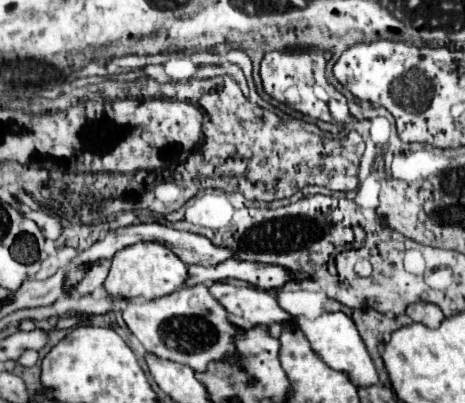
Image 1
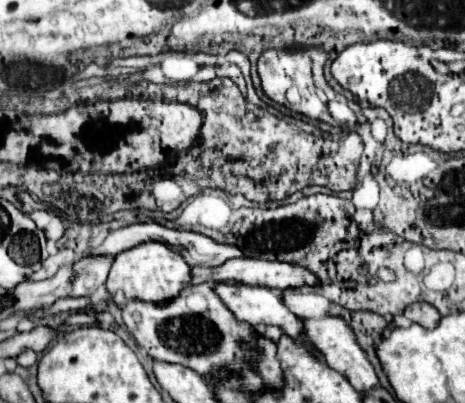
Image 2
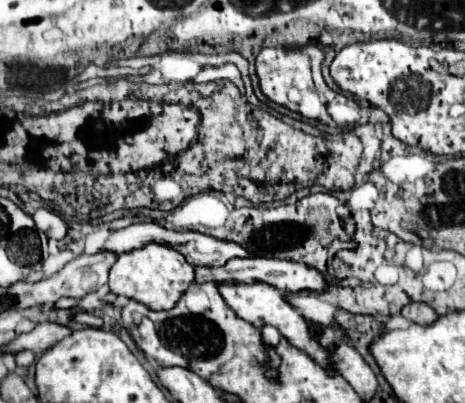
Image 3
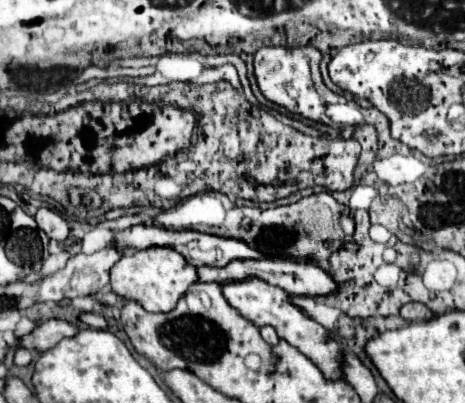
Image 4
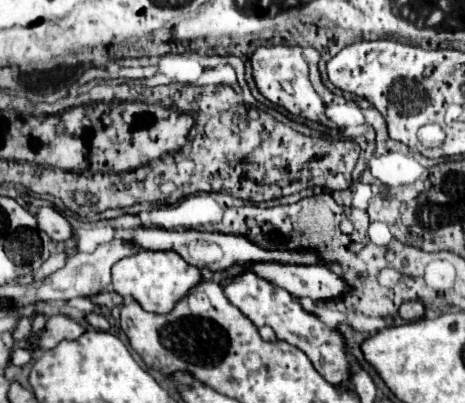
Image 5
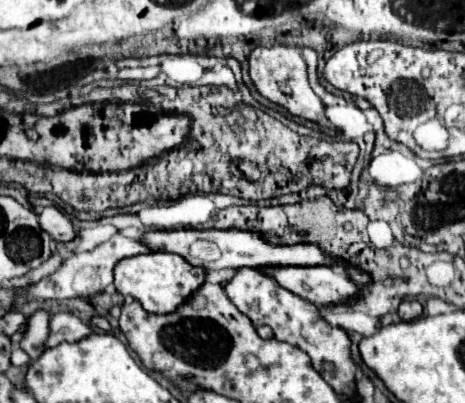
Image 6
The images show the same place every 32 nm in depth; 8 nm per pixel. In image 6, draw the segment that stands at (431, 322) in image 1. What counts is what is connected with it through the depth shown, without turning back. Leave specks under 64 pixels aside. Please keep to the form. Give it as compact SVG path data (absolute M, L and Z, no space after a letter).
M404 300L398 308L398 316L402 320L414 320L422 316L422 304L418 300Z

